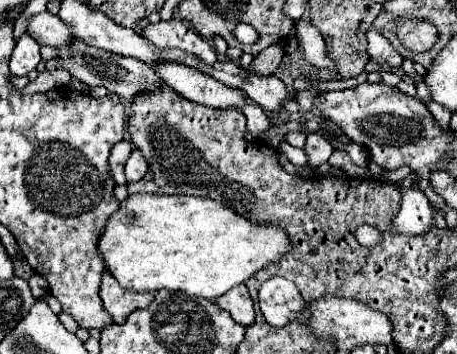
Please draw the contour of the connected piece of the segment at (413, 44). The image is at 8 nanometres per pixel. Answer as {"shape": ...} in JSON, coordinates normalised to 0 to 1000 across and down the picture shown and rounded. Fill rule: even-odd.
{"shape":[[[882,51],[864,62],[864,96],[877,113],[877,124],[917,153],[939,141],[956,119],[956,85],[943,62],[917,56],[917,51]]]}

